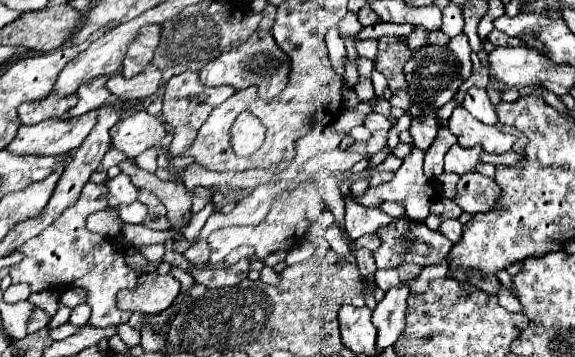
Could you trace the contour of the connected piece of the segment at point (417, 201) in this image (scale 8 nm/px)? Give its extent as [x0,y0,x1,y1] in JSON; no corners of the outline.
[356,147,438,221]

